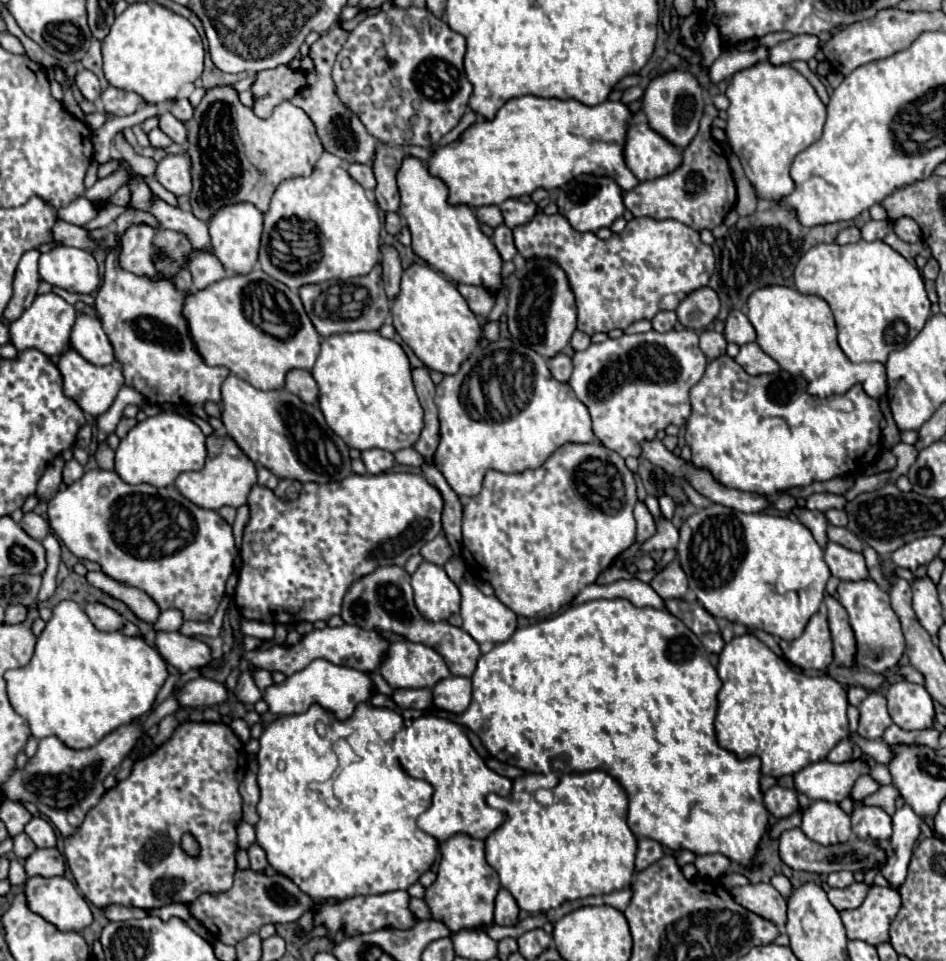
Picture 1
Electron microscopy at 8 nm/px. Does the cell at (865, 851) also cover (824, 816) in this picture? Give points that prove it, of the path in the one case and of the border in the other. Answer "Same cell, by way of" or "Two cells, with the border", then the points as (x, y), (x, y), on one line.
Two cells, with the border (800, 827), (810, 840), (820, 844), (820, 846), (828, 847), (845, 844), (853, 835)

